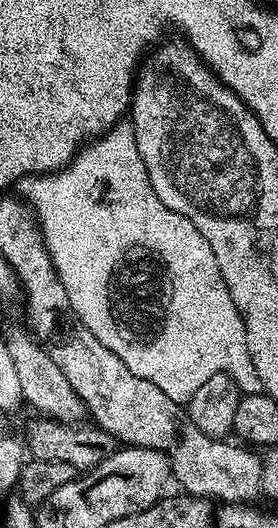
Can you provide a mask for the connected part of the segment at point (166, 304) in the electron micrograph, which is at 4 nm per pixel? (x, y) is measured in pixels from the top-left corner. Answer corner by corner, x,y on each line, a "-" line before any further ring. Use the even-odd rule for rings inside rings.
119,121
109,131
102,132
100,137
87,142
62,170
25,175
23,179
18,180
16,190
38,220
46,248
52,257
56,273
64,285
64,293
68,293
68,301
70,308
74,310
74,315
82,320
88,329
95,331
98,340
108,345
108,349
112,349
112,353
116,353
116,357
120,357
120,361
124,361
124,365
128,365
128,369
132,369
136,377
144,377
144,381
152,381
152,385
157,385
162,392
168,393
172,401
183,405
189,404
192,393
196,393
196,389
200,389
200,385
204,385
204,381
208,381
212,373
221,371
231,375
238,382
238,388
247,395
262,390
256,365
252,365
252,353
248,353
246,326
242,314
238,312
228,293
228,285
224,285
224,277
220,277
220,265
216,265
216,257
212,257
212,249
208,241
204,241
200,229
196,229
196,225
192,225
188,217
168,209
168,205
164,205
164,201
156,197
156,189
152,189
148,169
144,169
144,161
140,157
140,149
136,149
134,127
129,121

